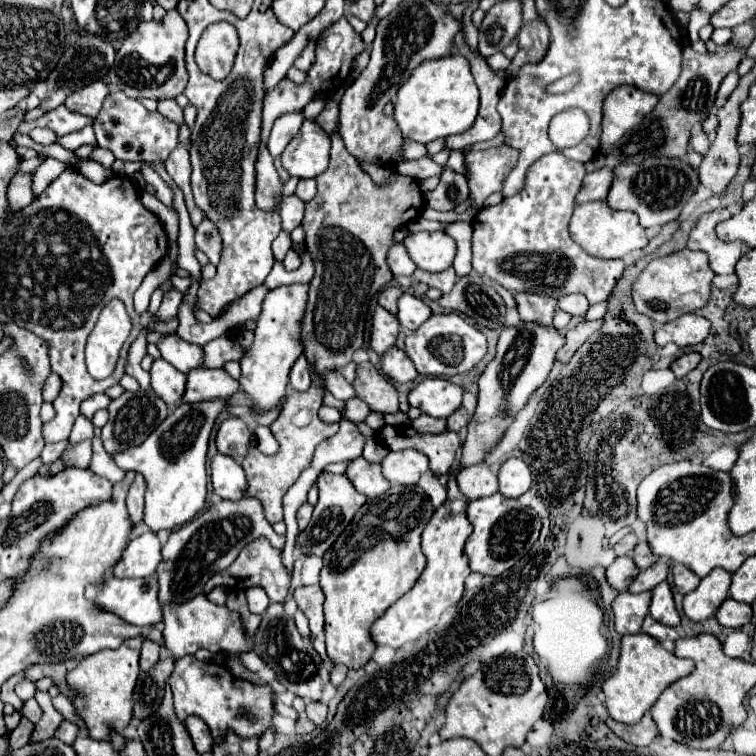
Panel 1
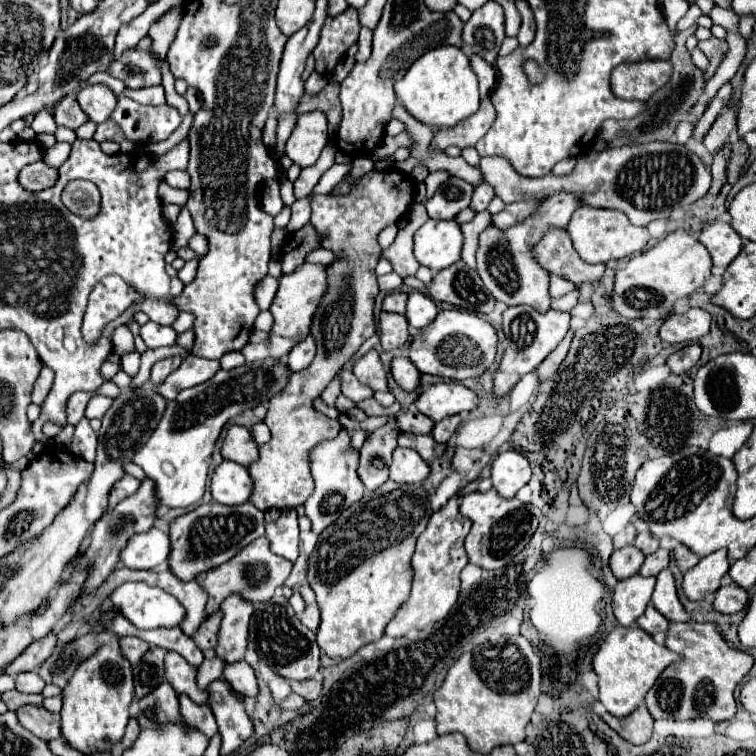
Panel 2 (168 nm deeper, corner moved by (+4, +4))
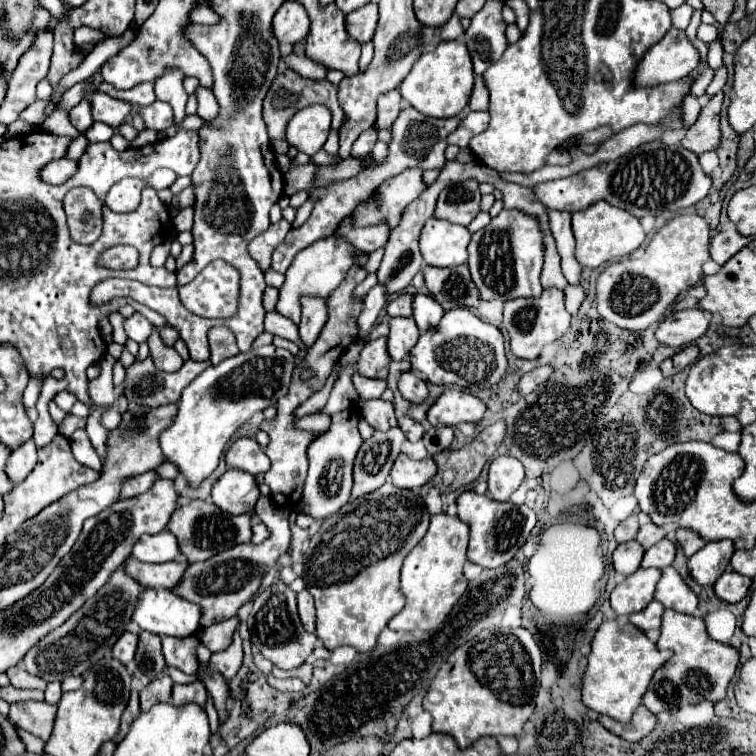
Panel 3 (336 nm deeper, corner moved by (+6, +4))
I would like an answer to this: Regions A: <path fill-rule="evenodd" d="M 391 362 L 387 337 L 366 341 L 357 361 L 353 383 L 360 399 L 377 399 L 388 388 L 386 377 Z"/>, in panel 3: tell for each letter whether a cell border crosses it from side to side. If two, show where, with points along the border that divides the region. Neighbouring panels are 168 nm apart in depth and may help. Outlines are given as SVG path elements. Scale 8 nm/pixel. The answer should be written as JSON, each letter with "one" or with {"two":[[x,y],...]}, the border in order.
{"A":{"two":[[357,370],[360,374],[367,377],[385,379]]}}

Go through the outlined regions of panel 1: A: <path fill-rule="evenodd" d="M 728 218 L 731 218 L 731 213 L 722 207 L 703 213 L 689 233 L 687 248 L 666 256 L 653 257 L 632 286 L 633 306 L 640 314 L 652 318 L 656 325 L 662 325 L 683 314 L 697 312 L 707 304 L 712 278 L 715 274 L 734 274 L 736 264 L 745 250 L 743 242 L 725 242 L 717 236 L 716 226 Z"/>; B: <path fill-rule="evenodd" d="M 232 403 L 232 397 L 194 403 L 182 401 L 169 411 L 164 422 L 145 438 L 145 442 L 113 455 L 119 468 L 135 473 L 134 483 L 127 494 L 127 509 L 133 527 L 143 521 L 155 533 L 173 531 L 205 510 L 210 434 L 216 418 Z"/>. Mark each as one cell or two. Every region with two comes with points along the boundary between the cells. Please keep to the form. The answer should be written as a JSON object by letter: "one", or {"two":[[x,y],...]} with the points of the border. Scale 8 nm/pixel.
{"A":{"two":[[686,248],[701,250],[707,256],[709,267],[715,273]]},"B":{"two":[[135,473],[138,472],[145,481],[143,520]]}}

